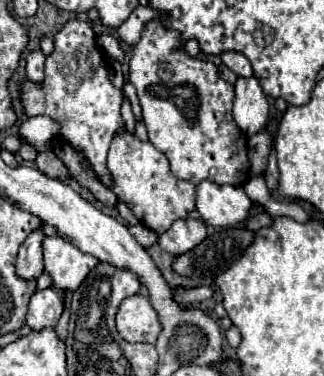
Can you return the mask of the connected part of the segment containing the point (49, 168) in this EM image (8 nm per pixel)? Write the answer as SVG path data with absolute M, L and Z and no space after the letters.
M40 152L38 158L36 158L36 166L38 166L40 172L44 172L50 178L64 180L66 174L68 174L66 166L62 164L62 160L54 152Z

